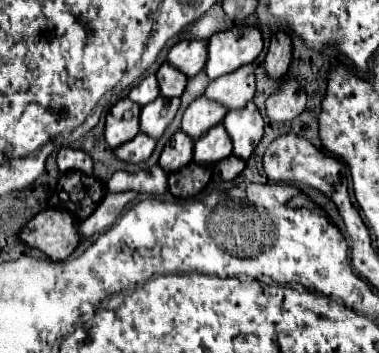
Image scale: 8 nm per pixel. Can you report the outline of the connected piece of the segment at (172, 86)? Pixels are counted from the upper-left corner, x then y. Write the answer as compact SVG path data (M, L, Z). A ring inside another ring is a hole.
M163 63L161 69L157 71L157 81L159 81L161 97L173 99L173 97L181 97L183 95L187 77L181 71L173 69L169 63Z

